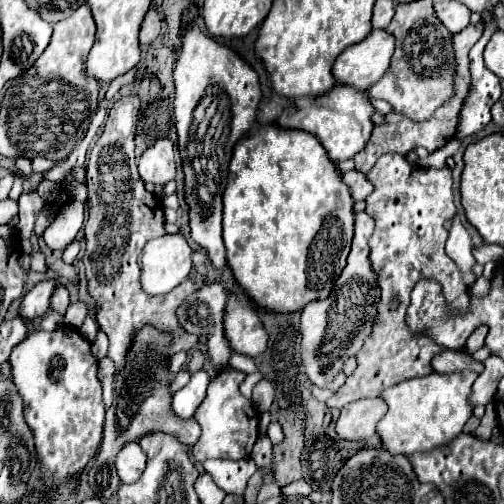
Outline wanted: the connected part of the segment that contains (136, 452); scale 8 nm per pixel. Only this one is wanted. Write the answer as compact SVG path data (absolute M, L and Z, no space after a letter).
M135 441L127 443L119 451L115 461L121 483L135 483L143 475L145 465L147 465L147 453Z

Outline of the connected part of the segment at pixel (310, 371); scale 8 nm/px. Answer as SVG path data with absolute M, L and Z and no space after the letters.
M367 213L355 215L355 237L353 247L347 257L347 265L339 279L335 281L327 299L313 301L301 309L301 365L309 381L317 387L327 387L337 391L345 383L343 365L349 357L361 349L365 337L371 333L371 327L377 317L381 285L379 273L373 269L369 259L369 239L373 235L373 219Z

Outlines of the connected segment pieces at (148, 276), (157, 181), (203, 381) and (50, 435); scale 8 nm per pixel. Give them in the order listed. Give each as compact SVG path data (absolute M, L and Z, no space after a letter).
M181 233L151 239L141 253L141 285L147 293L169 293L189 271L191 247Z
M159 139L141 155L139 175L153 185L165 185L175 177L175 147L169 139Z
M205 369L193 373L191 381L179 389L173 395L173 411L181 417L181 419L189 419L193 417L193 413L197 411L197 407L203 403L205 393L207 393L207 385L211 383L211 377L207 375Z
M69 327L55 331L33 331L13 349L9 363L13 367L13 381L19 387L19 395L23 397L25 421L35 435L37 455L43 465L43 479L69 477L83 471L97 455L105 417L103 389L101 381L97 379L97 359L91 353L91 343Z

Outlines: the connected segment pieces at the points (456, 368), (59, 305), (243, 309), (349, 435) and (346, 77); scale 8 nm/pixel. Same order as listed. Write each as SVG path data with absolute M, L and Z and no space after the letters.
M445 351L433 361L433 369L437 373L461 373L461 371L475 371L477 375L483 373L483 363L475 361L467 353L459 351Z
M59 287L53 297L51 297L51 309L55 313L61 313L65 315L67 313L67 307L69 307L69 291L65 287Z
M231 295L231 305L227 305L225 333L235 353L257 357L267 349L269 337L261 319L253 311L253 307L241 303L235 295Z
M381 397L345 405L337 421L337 435L343 439L369 439L385 413L387 403Z
M373 29L361 43L345 49L345 53L337 57L333 67L333 75L337 83L351 83L355 87L369 89L389 69L393 47L395 47L395 37L391 33L387 33L385 29Z

